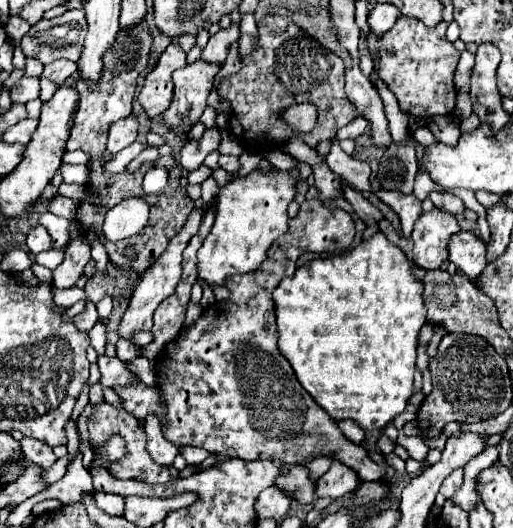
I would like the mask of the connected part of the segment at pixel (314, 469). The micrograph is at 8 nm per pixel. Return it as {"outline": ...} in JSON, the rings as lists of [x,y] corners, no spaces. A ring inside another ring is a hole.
{"outline":[[[329,456],[316,459],[310,462],[307,466],[310,470],[310,478],[317,480],[320,476],[328,471],[332,464],[332,460]]]}

